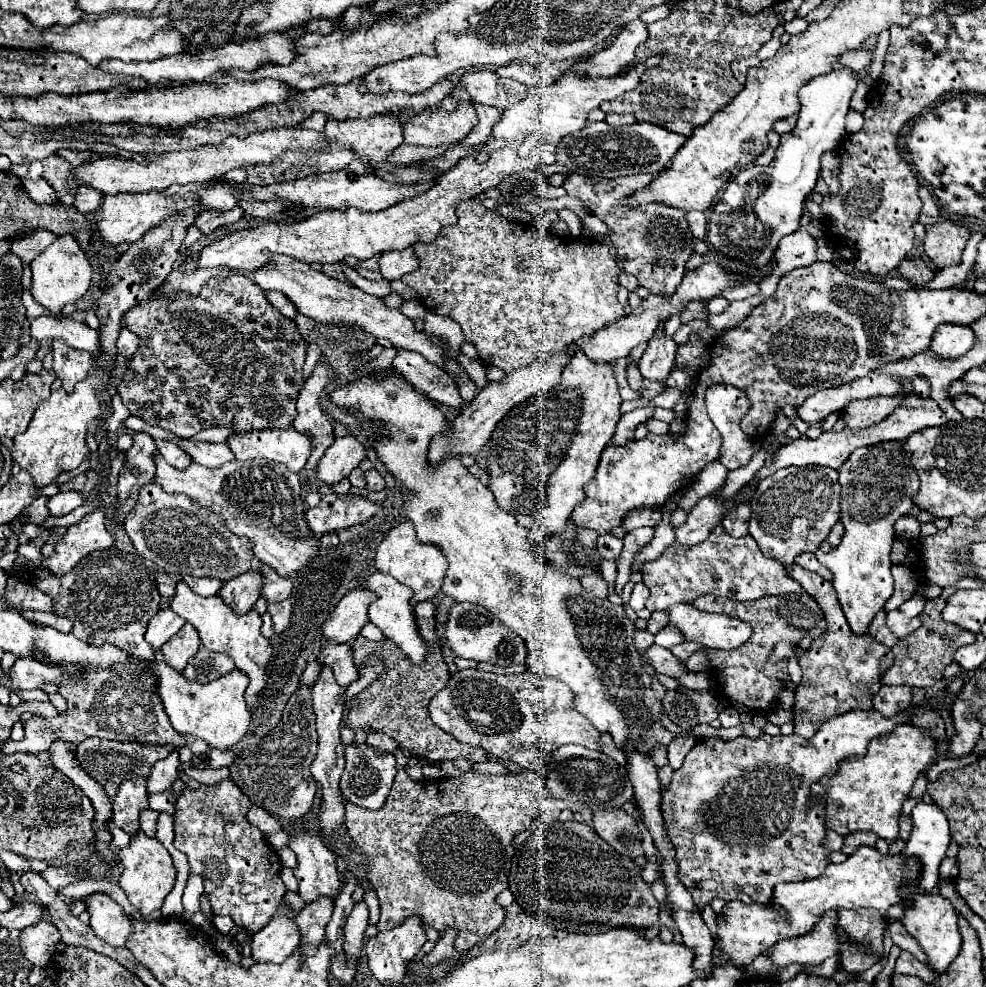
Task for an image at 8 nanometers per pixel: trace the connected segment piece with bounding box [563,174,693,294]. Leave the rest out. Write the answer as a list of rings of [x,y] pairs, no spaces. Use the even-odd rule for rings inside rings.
[[[569,174],[563,188],[569,196],[579,198],[593,216],[609,228],[609,240],[617,250],[617,264],[623,272],[633,274],[641,286],[651,294],[673,292],[685,274],[685,264],[693,254],[693,234],[689,230],[687,212],[661,202],[649,202],[639,206],[625,206],[623,200],[631,198],[637,190],[645,188],[659,174],[637,174],[625,178],[589,178],[581,174]]]

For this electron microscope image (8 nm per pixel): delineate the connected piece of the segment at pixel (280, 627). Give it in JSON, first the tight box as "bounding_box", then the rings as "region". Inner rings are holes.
{"bounding_box":[267,600,291,632],"region":[[[283,600],[283,602],[269,602],[267,604],[267,612],[273,618],[273,628],[275,632],[283,632],[289,622],[291,622],[291,602]]]}

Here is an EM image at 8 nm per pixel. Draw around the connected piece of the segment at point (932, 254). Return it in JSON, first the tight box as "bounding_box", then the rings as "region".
{"bounding_box":[923,216,969,270],"region":[[[939,216],[935,224],[929,224],[923,248],[925,254],[933,260],[933,264],[941,270],[945,266],[961,262],[961,254],[969,236],[969,226],[957,224],[947,216]]]}

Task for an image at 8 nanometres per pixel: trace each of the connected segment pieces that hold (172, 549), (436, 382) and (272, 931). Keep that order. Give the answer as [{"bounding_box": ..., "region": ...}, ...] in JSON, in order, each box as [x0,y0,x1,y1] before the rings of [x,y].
[{"bounding_box":[123,482,253,582],"region":[[[153,482],[141,488],[139,500],[129,516],[125,516],[123,526],[137,552],[171,576],[215,576],[227,582],[251,568],[253,552],[249,540],[233,536],[217,514],[201,508],[187,496],[161,492]]]},{"bounding_box":[393,350,465,408],"region":[[[399,350],[399,354],[393,360],[393,366],[423,394],[429,398],[453,406],[453,408],[463,408],[465,400],[459,394],[459,388],[455,380],[443,372],[437,364],[427,362],[421,354],[409,352],[409,350]]]},{"bounding_box":[251,902,301,964],"region":[[[283,902],[285,914],[279,914],[269,920],[257,934],[253,934],[251,948],[255,962],[275,962],[281,964],[285,958],[291,956],[291,952],[301,942],[301,930],[295,922],[295,910]]]}]

